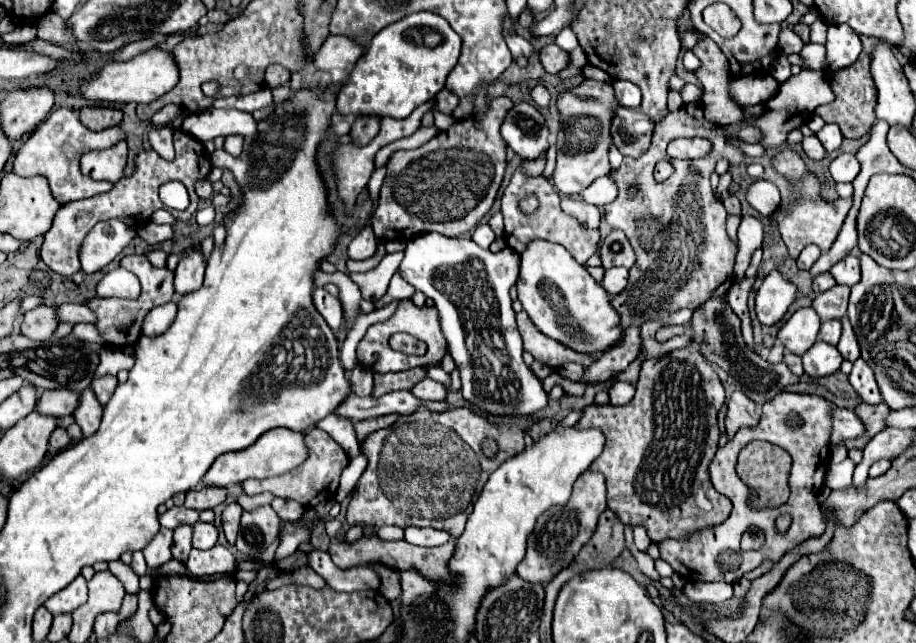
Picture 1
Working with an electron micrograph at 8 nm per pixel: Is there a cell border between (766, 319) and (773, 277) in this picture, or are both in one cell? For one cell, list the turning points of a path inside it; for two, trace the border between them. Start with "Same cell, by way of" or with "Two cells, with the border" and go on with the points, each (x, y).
Same cell, by way of (778, 297)

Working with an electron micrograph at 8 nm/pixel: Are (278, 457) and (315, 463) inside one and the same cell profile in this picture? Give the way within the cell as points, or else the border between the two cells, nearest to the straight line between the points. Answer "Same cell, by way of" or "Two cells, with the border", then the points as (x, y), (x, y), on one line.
Two cells, with the border (241, 484), (249, 479), (263, 480), (279, 476), (297, 468), (307, 458), (305, 436)

